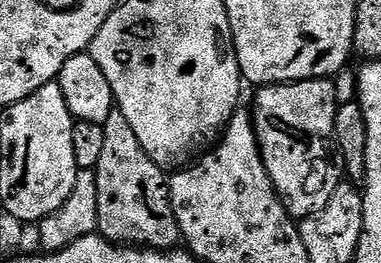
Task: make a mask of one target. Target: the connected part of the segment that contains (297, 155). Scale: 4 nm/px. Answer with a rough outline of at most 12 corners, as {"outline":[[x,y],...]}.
{"outline":[[332,78],[261,86],[260,155],[296,220],[342,182]]}

